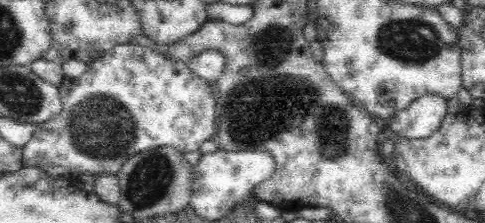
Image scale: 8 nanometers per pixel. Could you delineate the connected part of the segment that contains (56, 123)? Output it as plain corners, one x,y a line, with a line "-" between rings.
122,44
113,47
111,51
107,51
101,58
96,59
88,64
87,72
78,79
65,79
65,82
59,87
59,93
62,95
61,112
53,119
41,123
35,127
33,137
22,147
22,167
36,167
41,171
45,171
52,178
70,177
70,175
80,175
83,173
91,173
91,175
101,177
101,175
115,175
121,171
121,166
127,158
133,157
136,153
155,149
158,147
171,146
185,154
190,151
197,151
202,143
213,139
217,130
218,111
215,97
211,86
203,79
197,78
187,63
177,62
175,59
165,58
159,50
149,49
134,44

